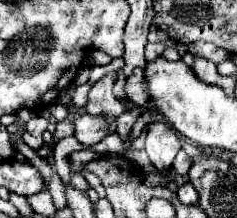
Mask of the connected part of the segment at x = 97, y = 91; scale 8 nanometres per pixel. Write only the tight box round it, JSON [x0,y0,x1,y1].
[86,73,124,125]

